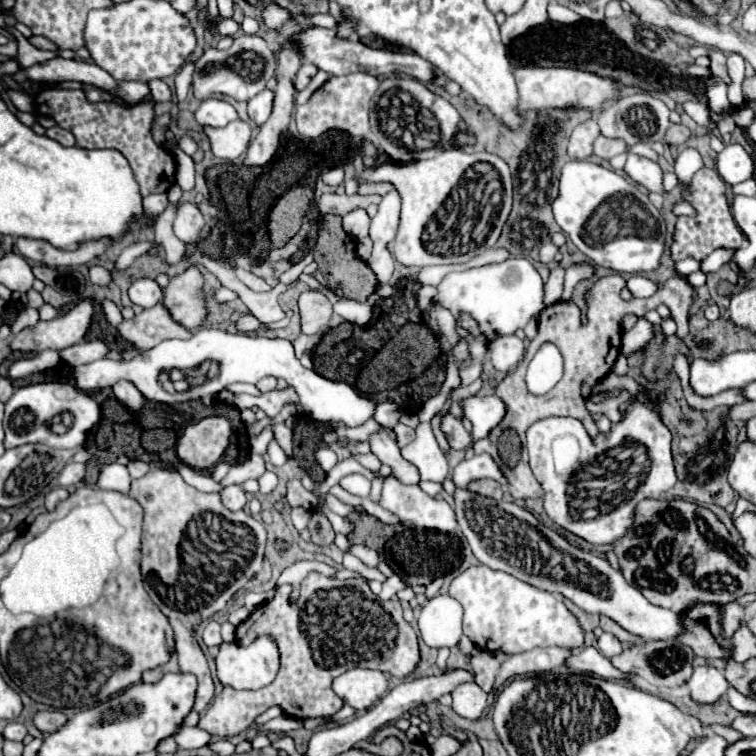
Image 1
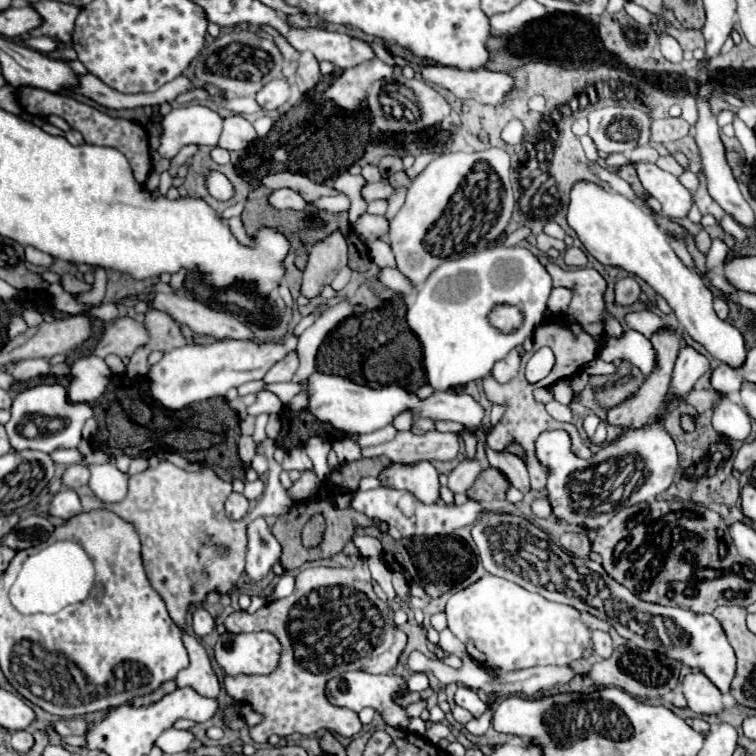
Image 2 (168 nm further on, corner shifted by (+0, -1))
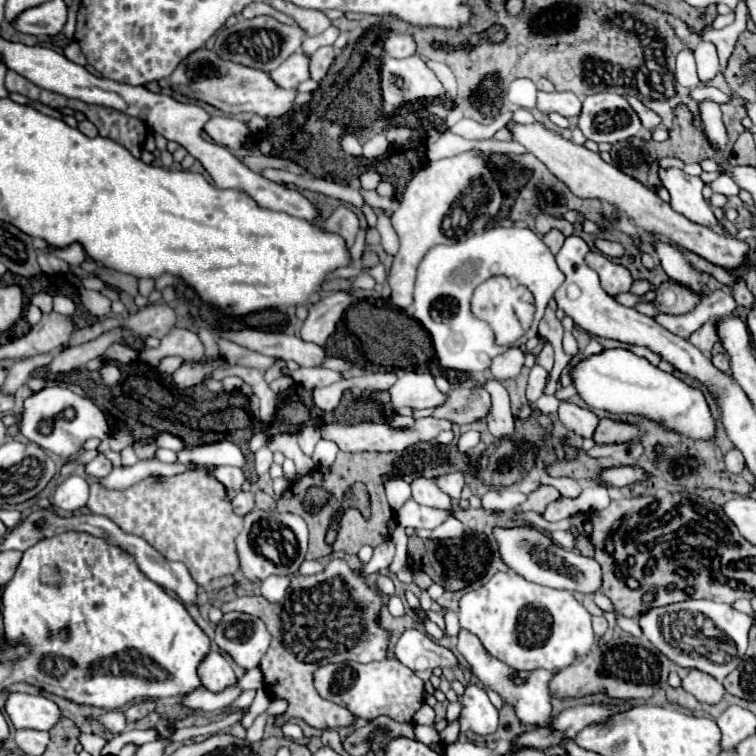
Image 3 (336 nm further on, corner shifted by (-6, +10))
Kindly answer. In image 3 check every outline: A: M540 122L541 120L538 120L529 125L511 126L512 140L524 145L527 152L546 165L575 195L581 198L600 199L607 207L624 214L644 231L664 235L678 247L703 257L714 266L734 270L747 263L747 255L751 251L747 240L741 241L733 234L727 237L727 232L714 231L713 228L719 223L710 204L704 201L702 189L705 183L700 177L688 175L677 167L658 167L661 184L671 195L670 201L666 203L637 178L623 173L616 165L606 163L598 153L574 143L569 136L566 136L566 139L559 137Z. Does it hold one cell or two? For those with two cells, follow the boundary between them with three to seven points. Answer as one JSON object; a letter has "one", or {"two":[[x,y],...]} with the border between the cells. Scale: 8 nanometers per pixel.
{"A":{"two":[[668,202],[672,208],[684,214],[690,220],[712,228]]}}

